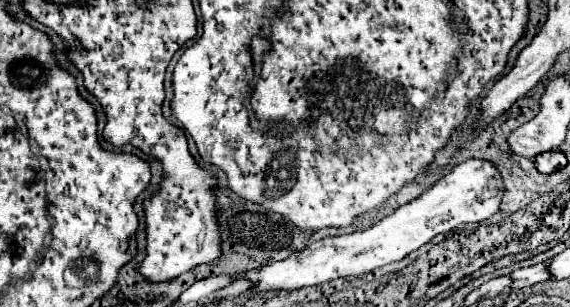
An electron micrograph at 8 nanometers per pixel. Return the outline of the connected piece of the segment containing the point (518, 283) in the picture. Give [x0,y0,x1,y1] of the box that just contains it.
[512,261,552,289]

